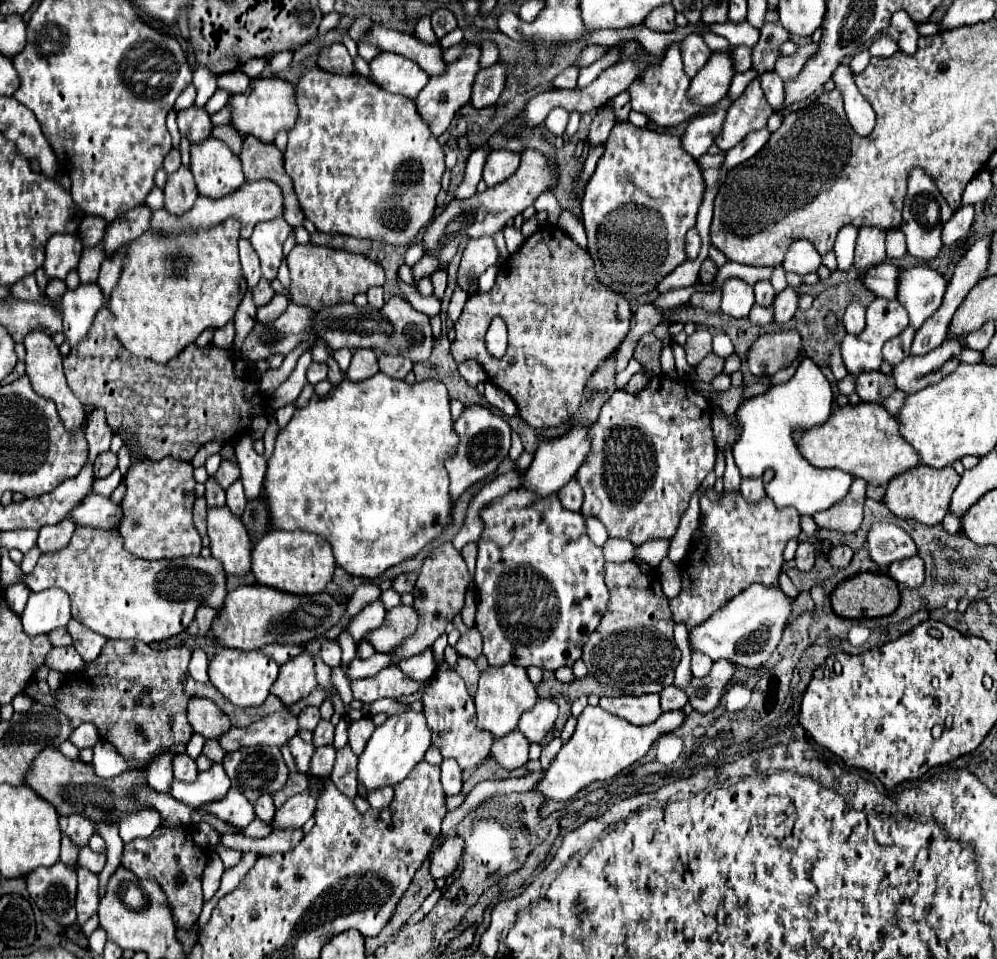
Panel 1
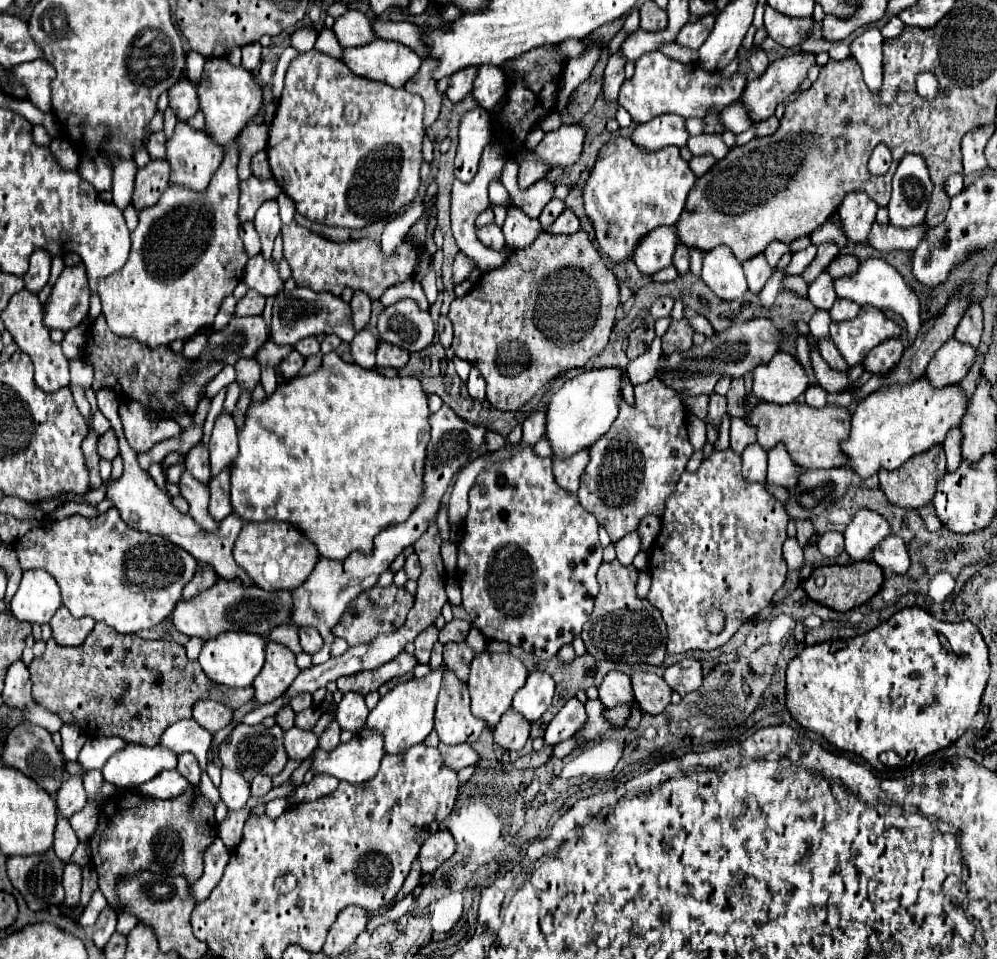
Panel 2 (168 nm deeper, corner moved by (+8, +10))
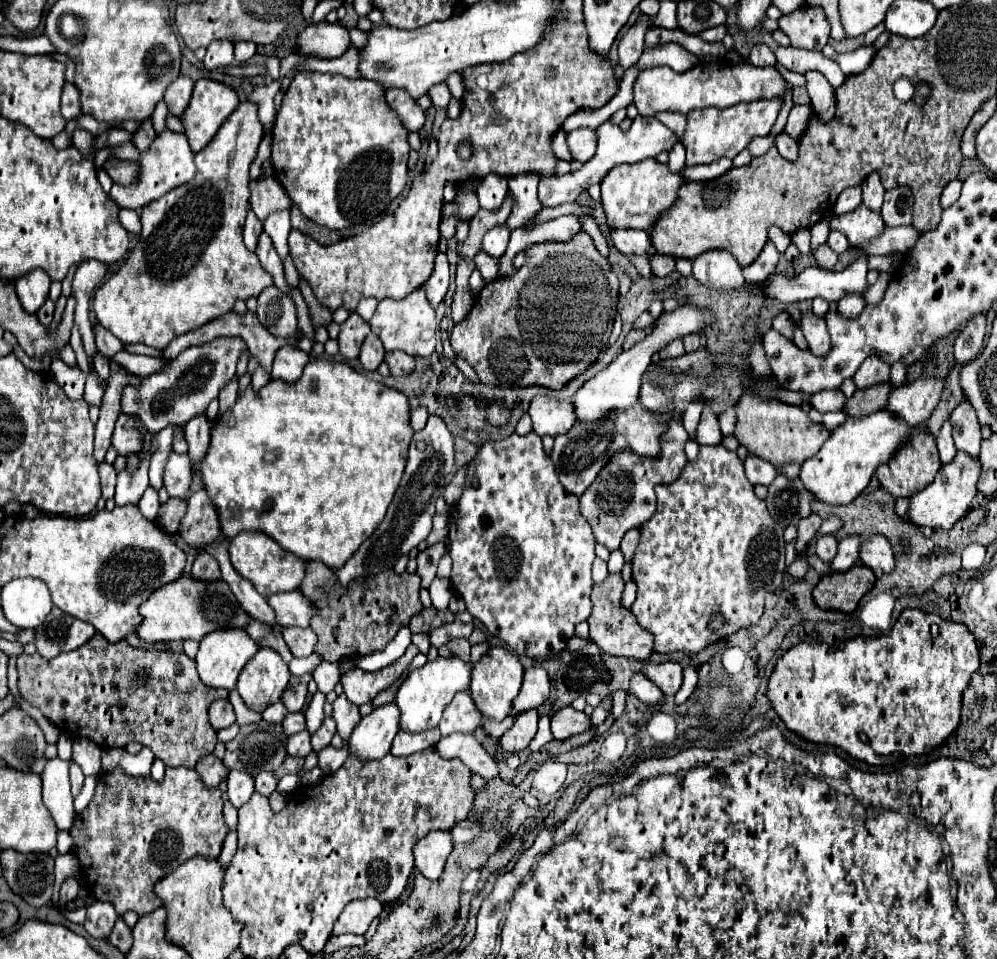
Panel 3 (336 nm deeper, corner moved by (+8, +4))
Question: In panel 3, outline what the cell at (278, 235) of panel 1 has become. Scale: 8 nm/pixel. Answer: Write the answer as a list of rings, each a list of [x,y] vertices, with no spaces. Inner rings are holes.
[[[274,212],[264,220],[264,232],[272,238],[278,256],[284,260],[288,256],[288,234],[290,234],[290,212]]]

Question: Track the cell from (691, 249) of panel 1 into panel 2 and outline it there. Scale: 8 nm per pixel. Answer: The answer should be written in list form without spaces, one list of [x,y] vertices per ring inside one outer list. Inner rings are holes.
[[[660,226],[640,238],[634,248],[632,260],[642,274],[654,274],[672,264],[672,250],[676,248],[676,244],[678,238],[674,226]]]

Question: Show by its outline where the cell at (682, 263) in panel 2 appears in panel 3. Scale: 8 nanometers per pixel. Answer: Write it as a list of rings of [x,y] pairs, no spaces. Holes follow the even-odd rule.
[[[656,254],[652,260],[652,270],[656,276],[664,278],[676,270],[676,260],[672,256],[666,256],[666,254]]]

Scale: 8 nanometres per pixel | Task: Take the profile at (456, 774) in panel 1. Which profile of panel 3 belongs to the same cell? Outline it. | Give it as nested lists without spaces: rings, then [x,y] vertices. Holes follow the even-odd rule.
[[[450,734],[442,738],[438,742],[438,754],[442,758],[458,758],[482,778],[498,778],[498,768],[494,758],[484,750],[484,746],[472,734]]]

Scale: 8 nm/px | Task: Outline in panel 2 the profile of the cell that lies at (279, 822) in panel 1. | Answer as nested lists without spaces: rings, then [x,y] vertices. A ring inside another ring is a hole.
[[[364,726],[350,742],[338,744],[336,750],[314,752],[312,772],[332,774],[346,782],[368,782],[374,778],[384,756],[384,738],[378,730]]]

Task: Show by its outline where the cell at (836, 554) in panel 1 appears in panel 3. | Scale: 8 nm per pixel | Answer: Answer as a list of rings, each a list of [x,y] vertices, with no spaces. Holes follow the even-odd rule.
[[[832,534],[818,536],[818,540],[816,540],[816,556],[818,558],[822,558],[824,562],[832,562],[836,556],[836,550],[838,550],[838,540]]]

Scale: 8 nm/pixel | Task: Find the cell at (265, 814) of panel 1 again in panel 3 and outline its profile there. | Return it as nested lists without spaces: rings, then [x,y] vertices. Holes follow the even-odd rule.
[[[260,772],[256,776],[256,792],[264,794],[264,796],[270,796],[276,790],[276,784],[278,784],[278,780],[274,778],[272,772]]]

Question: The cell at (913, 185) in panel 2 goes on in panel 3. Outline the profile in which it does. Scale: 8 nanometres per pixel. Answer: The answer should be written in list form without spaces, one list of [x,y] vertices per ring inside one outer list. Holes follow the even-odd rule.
[[[898,186],[886,192],[880,214],[886,226],[904,226],[912,224],[912,206],[914,206],[912,190],[908,186]]]

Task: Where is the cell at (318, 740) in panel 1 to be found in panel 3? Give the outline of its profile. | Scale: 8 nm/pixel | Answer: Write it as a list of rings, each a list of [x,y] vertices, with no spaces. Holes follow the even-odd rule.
[[[296,712],[296,714],[288,714],[282,722],[282,728],[284,728],[284,734],[286,736],[292,736],[296,732],[302,732],[306,728],[306,718],[302,712]]]

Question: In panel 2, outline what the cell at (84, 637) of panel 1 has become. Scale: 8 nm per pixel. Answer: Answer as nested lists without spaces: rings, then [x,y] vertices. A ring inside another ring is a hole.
[[[60,606],[48,624],[52,628],[52,638],[60,646],[78,646],[92,632],[96,622],[92,618],[72,618],[72,614]]]

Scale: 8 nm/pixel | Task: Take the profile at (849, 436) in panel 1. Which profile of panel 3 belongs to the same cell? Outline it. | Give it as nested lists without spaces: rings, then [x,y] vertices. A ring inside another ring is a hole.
[[[756,394],[740,396],[736,416],[738,422],[734,436],[738,438],[738,442],[744,444],[750,454],[756,454],[772,462],[776,468],[784,464],[804,464],[804,460],[816,456],[816,452],[832,434],[830,430],[824,428],[824,424],[812,422],[810,416],[800,406],[790,406],[780,400],[766,400]]]

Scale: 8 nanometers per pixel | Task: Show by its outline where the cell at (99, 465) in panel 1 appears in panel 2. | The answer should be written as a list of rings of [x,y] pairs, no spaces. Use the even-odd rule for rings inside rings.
[[[108,430],[106,434],[100,436],[100,446],[98,446],[98,450],[100,450],[100,456],[102,456],[104,460],[114,460],[114,458],[118,456],[120,448],[118,448],[118,438],[116,438],[114,430]]]

